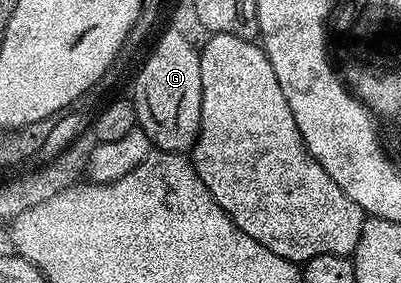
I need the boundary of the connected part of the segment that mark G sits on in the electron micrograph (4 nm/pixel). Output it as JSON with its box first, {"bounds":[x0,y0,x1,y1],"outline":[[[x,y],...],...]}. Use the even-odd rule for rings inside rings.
{"bounds":[132,30,202,154],"outline":[[[169,30],[159,38],[134,80],[132,103],[138,115],[137,127],[146,132],[155,149],[183,154],[193,149],[198,141],[202,109],[200,52],[184,33]]]}

